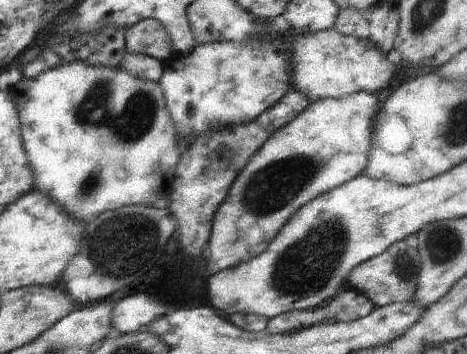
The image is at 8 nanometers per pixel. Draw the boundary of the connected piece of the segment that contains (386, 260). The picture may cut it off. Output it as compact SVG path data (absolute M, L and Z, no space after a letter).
M406 239L394 242L385 252L375 255L351 270L347 281L355 291L363 293L377 307L393 302L412 302L417 292L418 274L421 270L418 248L411 247Z

